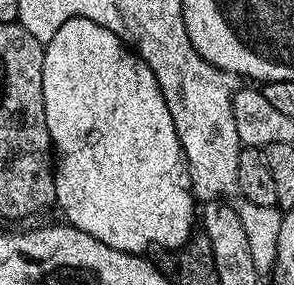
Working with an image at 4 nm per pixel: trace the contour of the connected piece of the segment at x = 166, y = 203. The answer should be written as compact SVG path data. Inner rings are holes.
M71 18L54 32L54 36L44 48L44 67L42 68L42 92L46 108L46 128L52 137L54 151L54 173L56 175L57 207L64 209L67 225L78 228L98 240L102 244L110 244L110 248L118 248L122 252L143 255L147 246L161 246L164 252L179 250L193 237L192 225L198 222L198 199L192 192L192 181L188 175L188 162L184 158L184 149L178 140L178 132L174 128L174 116L170 116L170 108L166 108L166 100L160 95L158 80L150 72L141 58L120 41L114 32L94 24L85 18Z

